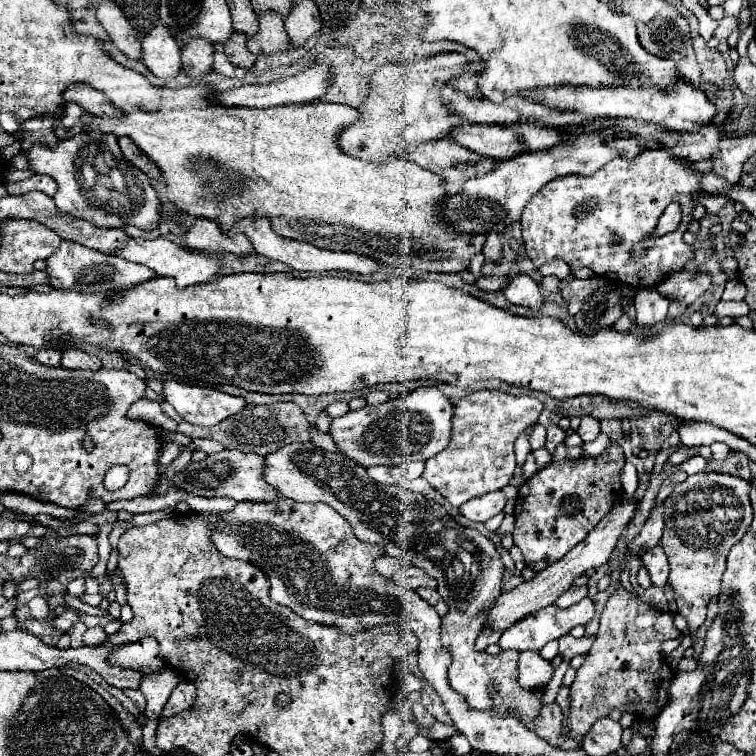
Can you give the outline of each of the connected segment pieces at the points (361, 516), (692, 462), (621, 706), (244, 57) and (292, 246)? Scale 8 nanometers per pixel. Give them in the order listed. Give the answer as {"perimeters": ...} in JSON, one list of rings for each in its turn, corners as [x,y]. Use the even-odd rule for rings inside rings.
{"perimeters":[[[[296,442],[280,448],[278,452],[272,452],[264,456],[264,468],[262,476],[272,488],[276,488],[284,498],[292,498],[296,502],[324,502],[332,506],[338,514],[342,514],[354,528],[354,534],[358,540],[364,540],[368,544],[378,544],[386,550],[388,556],[400,556],[408,558],[416,568],[422,568],[428,576],[438,580],[438,592],[440,596],[450,604],[450,612],[442,618],[442,644],[452,654],[452,664],[448,668],[448,682],[452,690],[456,690],[460,696],[464,696],[470,710],[494,710],[496,716],[508,716],[508,712],[514,712],[520,716],[522,724],[530,730],[534,730],[534,720],[540,716],[542,710],[542,696],[544,690],[532,690],[522,688],[518,684],[518,652],[516,654],[482,654],[474,648],[474,640],[478,638],[486,608],[500,596],[502,592],[502,576],[504,576],[504,564],[500,560],[500,554],[492,540],[482,536],[478,530],[464,528],[456,524],[448,514],[446,508],[440,506],[434,500],[428,500],[420,494],[414,494],[410,490],[398,490],[396,486],[378,484],[368,474],[366,468],[356,464],[350,458],[344,458],[342,454],[330,454],[322,448],[314,446],[312,442]]],[[[694,456],[694,458],[686,460],[686,462],[682,462],[682,464],[680,464],[680,470],[684,470],[686,474],[698,474],[698,472],[704,472],[706,466],[708,466],[708,462],[706,462],[704,458]]],[[[622,586],[616,588],[602,612],[596,640],[570,686],[570,714],[566,718],[568,738],[582,744],[592,724],[610,710],[632,712],[638,720],[654,720],[660,714],[668,702],[668,690],[674,678],[674,670],[662,656],[660,646],[664,640],[680,636],[672,620],[672,612],[662,612],[650,602],[636,600],[632,592]],[[628,690],[636,692],[636,700],[628,700]]],[[[234,32],[232,40],[228,40],[228,44],[224,44],[224,52],[226,52],[228,60],[234,66],[250,70],[254,66],[254,62],[256,62],[256,56],[246,48],[246,42],[248,42],[248,38],[244,34]]],[[[244,218],[238,220],[230,230],[226,230],[224,234],[230,238],[234,234],[246,234],[248,240],[254,244],[254,250],[266,258],[284,262],[286,266],[294,268],[294,270],[302,270],[302,272],[326,272],[326,270],[350,270],[350,272],[360,272],[360,274],[372,274],[378,268],[382,268],[382,264],[378,264],[376,260],[368,260],[366,256],[356,256],[356,254],[348,254],[348,252],[332,252],[332,250],[324,250],[324,248],[316,248],[308,242],[298,242],[298,240],[290,240],[284,238],[280,234],[276,234],[272,230],[272,222],[268,218]]]]}

